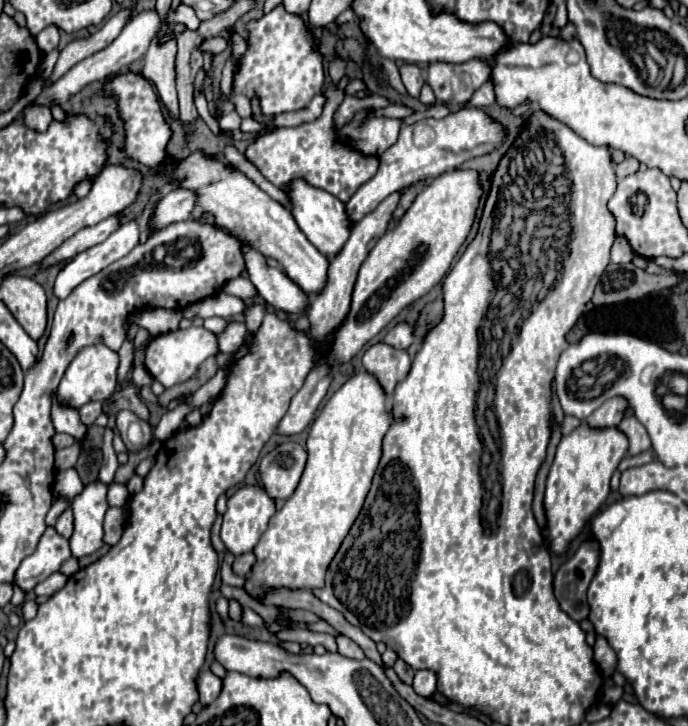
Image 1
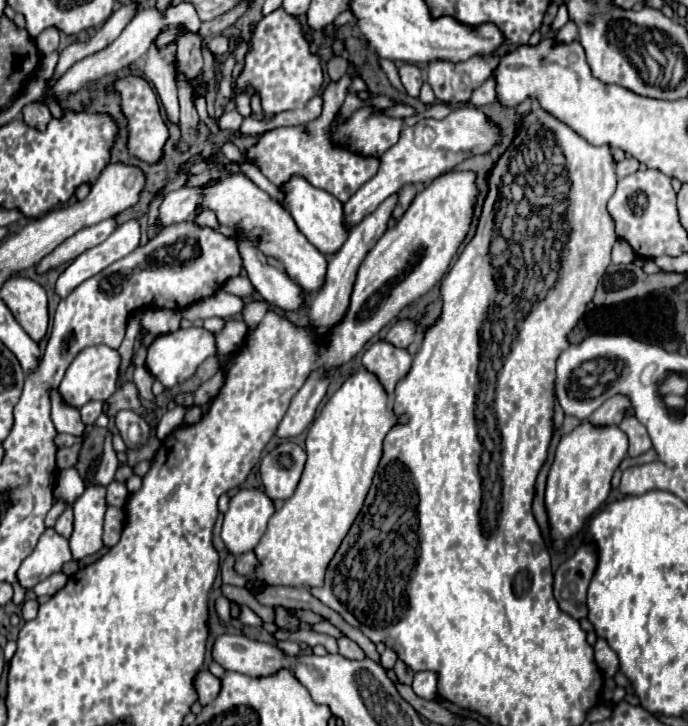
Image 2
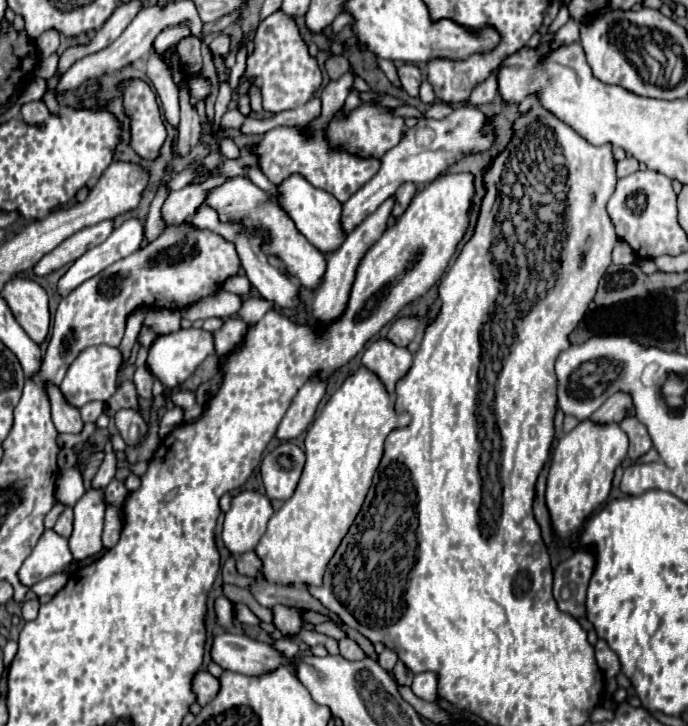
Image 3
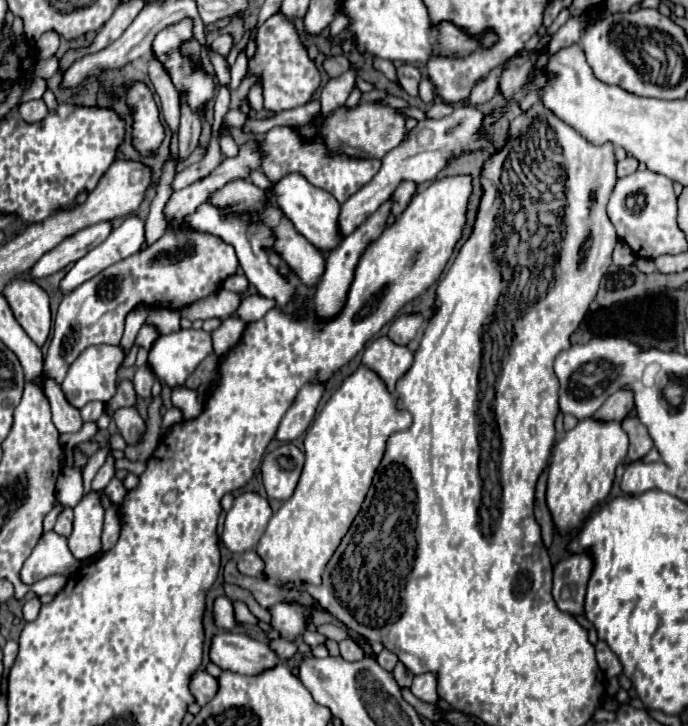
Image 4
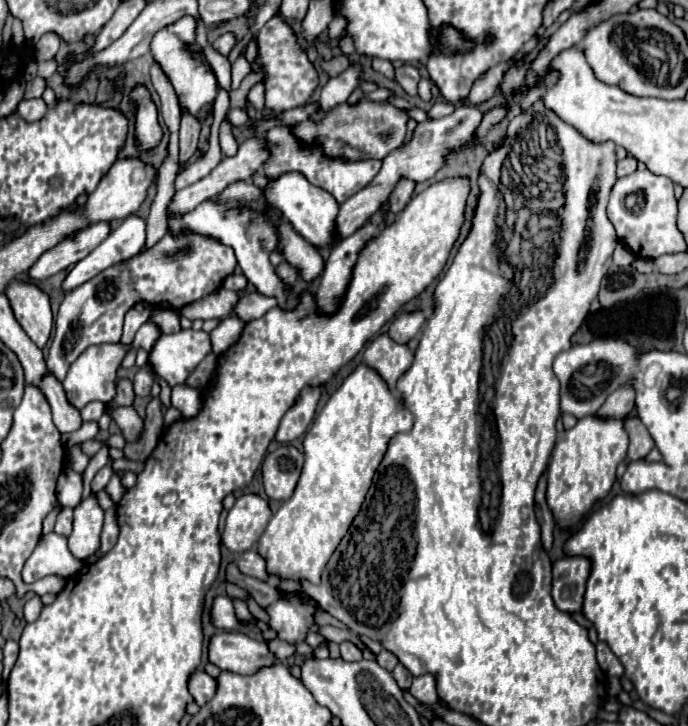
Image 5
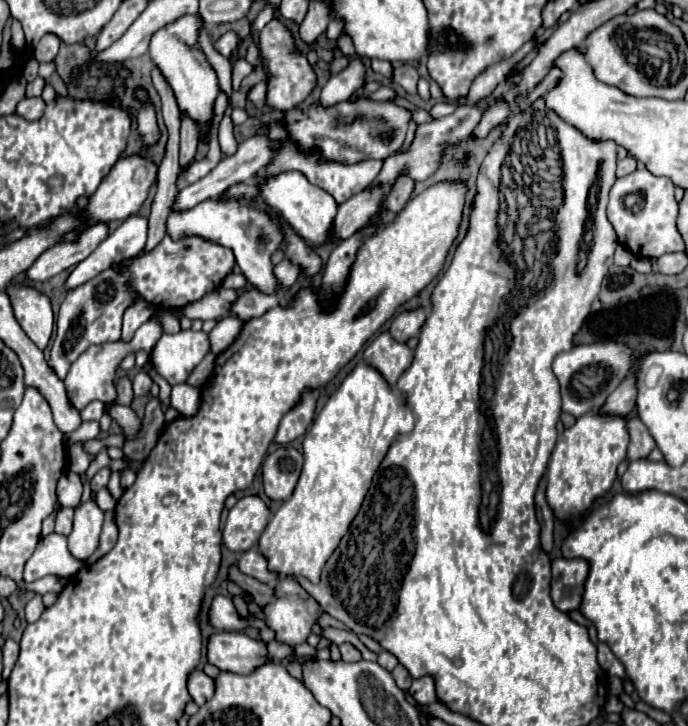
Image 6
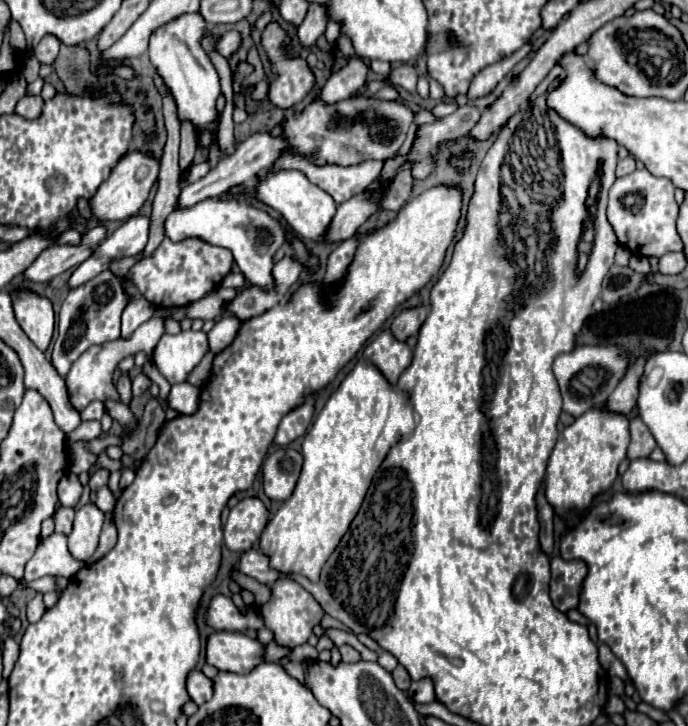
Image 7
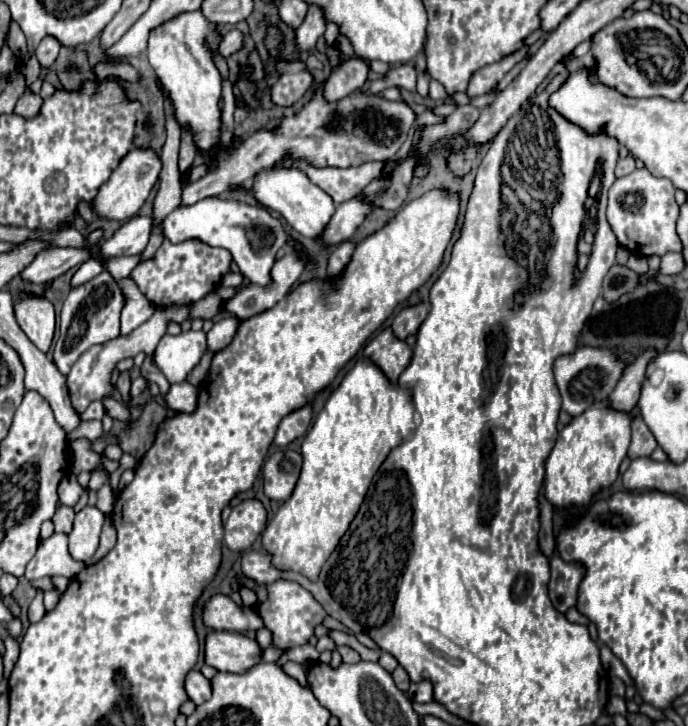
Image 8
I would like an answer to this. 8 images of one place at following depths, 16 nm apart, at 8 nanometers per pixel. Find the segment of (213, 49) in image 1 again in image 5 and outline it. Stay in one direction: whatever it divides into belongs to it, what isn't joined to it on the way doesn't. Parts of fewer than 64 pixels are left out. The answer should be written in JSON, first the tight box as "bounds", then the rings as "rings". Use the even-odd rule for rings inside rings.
{"bounds":[212,32,236,56],"rings":[[[226,32],[226,34],[222,34],[220,38],[216,38],[216,40],[212,42],[212,46],[214,46],[214,50],[218,50],[222,56],[228,56],[228,54],[232,52],[232,48],[236,46],[236,36],[234,36],[232,32]]]}

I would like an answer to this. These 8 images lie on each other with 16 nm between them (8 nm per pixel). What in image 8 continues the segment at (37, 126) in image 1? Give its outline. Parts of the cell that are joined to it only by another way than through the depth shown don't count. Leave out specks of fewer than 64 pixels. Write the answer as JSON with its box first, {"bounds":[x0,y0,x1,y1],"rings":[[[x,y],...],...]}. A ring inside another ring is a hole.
{"bounds":[14,86,42,118],"rings":[[[26,86],[26,92],[20,96],[20,100],[16,102],[16,108],[14,112],[24,116],[24,118],[32,118],[36,116],[36,112],[40,110],[40,104],[42,104],[42,98],[38,94],[34,94],[28,86]]]}

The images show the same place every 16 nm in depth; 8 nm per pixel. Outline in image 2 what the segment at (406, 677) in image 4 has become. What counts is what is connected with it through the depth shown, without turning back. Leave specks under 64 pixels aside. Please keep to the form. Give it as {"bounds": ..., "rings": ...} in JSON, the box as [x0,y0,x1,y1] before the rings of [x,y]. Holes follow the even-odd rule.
{"bounds":[394,660,412,684],"rings":[[[398,660],[396,662],[396,666],[394,666],[394,674],[396,674],[396,678],[398,678],[398,682],[400,684],[412,684],[412,670],[402,662],[402,660]]]}

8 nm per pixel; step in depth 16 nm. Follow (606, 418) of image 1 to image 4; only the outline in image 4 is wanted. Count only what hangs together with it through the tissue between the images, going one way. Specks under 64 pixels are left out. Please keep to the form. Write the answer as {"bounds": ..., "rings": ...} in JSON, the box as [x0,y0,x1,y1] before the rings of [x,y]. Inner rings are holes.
{"bounds":[594,388,634,420],"rings":[[[628,388],[616,390],[608,400],[598,408],[594,418],[598,420],[624,420],[634,408],[634,394]]]}

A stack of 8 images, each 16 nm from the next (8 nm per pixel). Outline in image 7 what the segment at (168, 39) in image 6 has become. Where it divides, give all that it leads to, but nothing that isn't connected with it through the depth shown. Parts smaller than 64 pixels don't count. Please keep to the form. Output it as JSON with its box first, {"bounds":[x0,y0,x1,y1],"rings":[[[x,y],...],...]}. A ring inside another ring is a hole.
{"bounds":[148,12,222,148],"rings":[[[190,12],[170,20],[168,24],[160,26],[150,36],[148,56],[150,64],[154,66],[156,74],[162,78],[168,94],[172,96],[178,112],[180,122],[190,122],[196,132],[196,144],[200,148],[210,148],[214,140],[218,140],[218,126],[220,126],[220,112],[216,102],[222,94],[220,90],[220,76],[214,68],[208,52],[202,48],[202,38],[208,36],[212,46],[216,48],[218,38],[210,32],[208,22],[200,12]]]}

